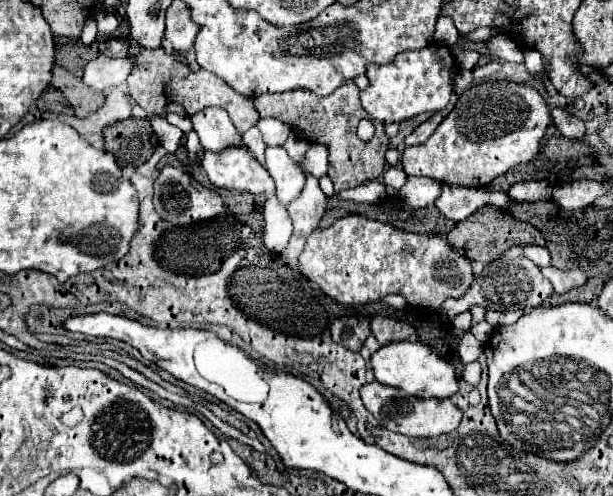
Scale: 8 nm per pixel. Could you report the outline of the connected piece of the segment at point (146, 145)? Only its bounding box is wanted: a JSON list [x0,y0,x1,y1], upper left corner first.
[104,118,158,164]

